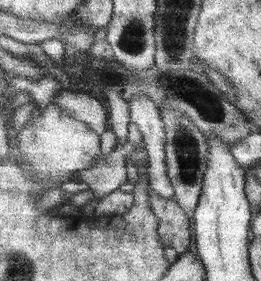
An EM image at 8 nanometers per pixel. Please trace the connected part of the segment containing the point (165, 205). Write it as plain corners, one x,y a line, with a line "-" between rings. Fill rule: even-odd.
149,188
150,203
158,215
159,235
165,246
173,246
180,256
191,244
192,220
174,198
166,199

